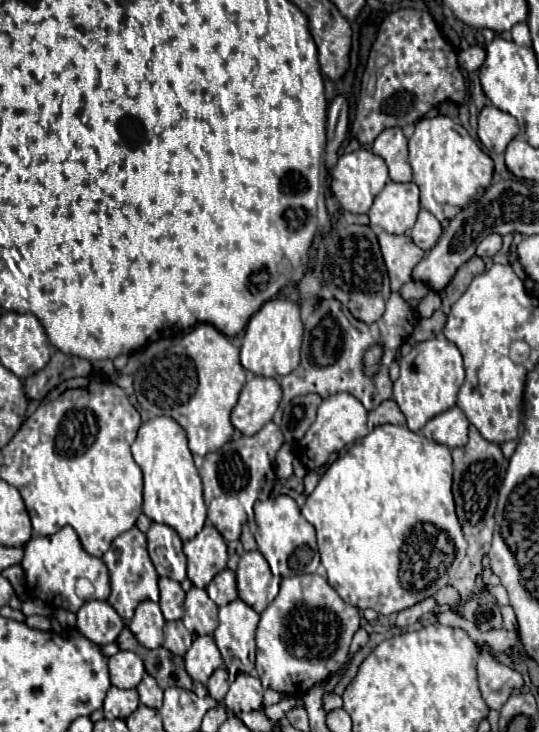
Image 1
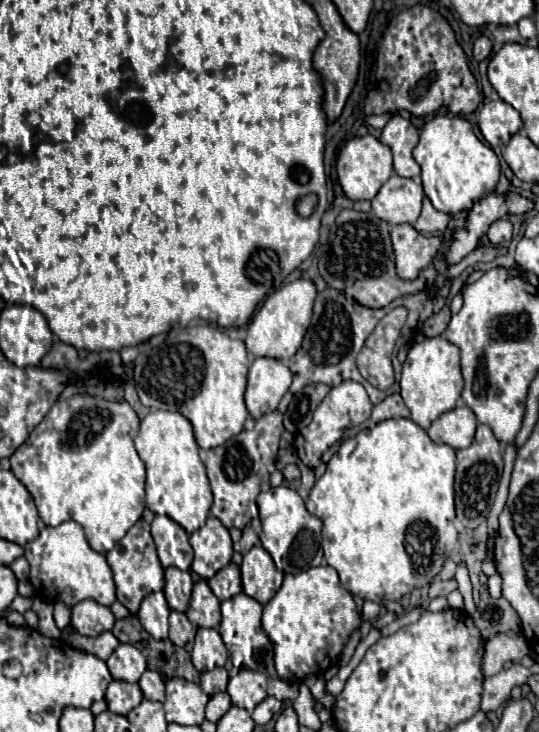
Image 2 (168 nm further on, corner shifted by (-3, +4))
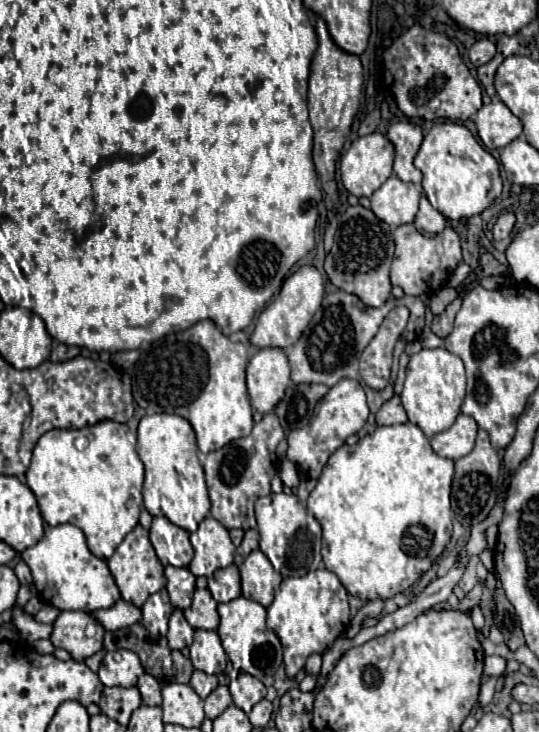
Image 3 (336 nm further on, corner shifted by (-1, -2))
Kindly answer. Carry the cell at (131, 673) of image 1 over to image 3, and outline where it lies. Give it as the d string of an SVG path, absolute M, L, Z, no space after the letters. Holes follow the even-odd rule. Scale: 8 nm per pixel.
M118 649L104 655L98 677L106 687L134 687L144 667L134 651Z

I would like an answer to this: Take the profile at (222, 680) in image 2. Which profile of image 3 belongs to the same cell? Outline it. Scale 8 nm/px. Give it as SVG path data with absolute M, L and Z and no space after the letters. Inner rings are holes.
M194 671L192 679L190 679L190 687L202 697L206 699L210 695L210 691L214 691L218 687L218 677L216 675L208 675L204 671Z

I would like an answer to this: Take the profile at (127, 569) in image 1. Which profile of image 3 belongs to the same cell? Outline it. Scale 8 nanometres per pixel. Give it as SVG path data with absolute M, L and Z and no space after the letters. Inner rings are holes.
M136 525L126 537L124 541L116 547L116 553L108 559L108 567L112 571L112 577L122 593L122 599L126 599L128 603L134 603L136 607L142 607L144 601L160 591L166 585L166 577L164 577L164 567L158 561L154 547L148 539L148 531L142 525Z

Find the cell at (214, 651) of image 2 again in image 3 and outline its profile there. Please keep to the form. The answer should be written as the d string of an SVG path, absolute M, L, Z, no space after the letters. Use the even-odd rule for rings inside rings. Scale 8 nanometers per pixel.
M196 631L194 643L190 645L190 661L196 669L208 675L220 675L224 671L228 657L216 631Z

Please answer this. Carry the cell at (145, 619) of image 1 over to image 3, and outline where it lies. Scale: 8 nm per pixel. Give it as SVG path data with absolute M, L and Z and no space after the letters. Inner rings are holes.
M160 589L158 593L150 595L148 601L142 605L142 623L152 635L166 635L168 631L168 619L174 611L174 605L168 599L166 589Z

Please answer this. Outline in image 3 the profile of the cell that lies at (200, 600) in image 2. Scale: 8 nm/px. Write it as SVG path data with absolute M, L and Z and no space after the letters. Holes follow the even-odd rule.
M196 589L192 595L192 605L184 609L184 617L194 629L216 629L218 627L218 611L216 601L208 589Z

